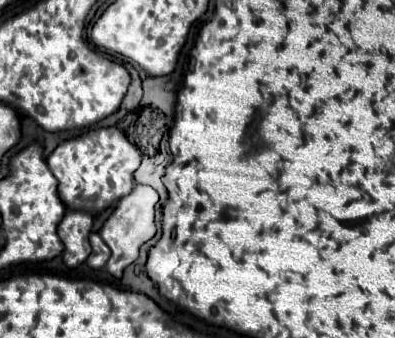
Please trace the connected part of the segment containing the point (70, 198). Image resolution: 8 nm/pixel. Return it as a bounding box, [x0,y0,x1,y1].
[47,127,141,213]

